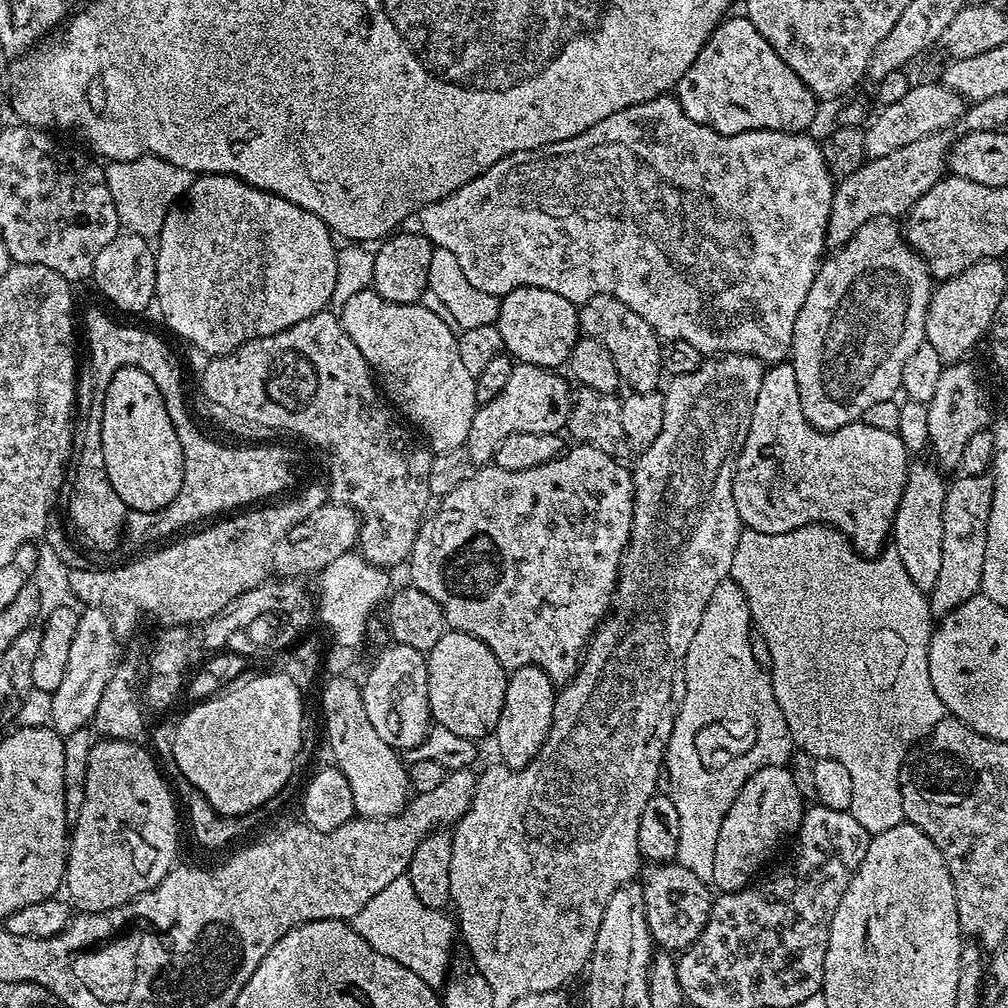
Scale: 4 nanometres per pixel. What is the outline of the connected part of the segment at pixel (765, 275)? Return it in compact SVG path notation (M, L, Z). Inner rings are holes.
M669 94L654 98L650 102L635 104L626 110L618 110L618 114L610 114L610 118L602 118L602 122L590 126L590 130L586 130L574 138L566 138L562 142L554 142L541 148L527 148L521 152L510 154L498 162L494 162L494 166L490 166L490 170L480 172L478 178L466 182L466 186L454 190L449 196L442 198L438 202L421 208L418 213L418 221L420 220L418 228L423 235L432 241L435 247L450 250L454 254L454 257L458 258L458 263L462 266L462 274L466 274L470 286L478 286L478 290L486 290L486 294L494 294L503 298L505 294L513 292L515 288L541 288L542 290L554 290L554 294L562 294L562 298L566 298L570 303L577 306L584 304L587 300L594 298L598 294L610 294L614 298L618 298L618 302L626 302L626 306L630 310L634 310L634 314L638 314L638 318L645 320L656 331L657 336L664 340L690 342L690 346L694 346L697 350L705 354L727 354L733 352L734 354L742 354L743 356L753 356L755 360L771 366L787 361L792 351L794 322L798 322L798 310L802 310L802 302L806 302L806 294L810 294L810 286L814 282L816 271L820 269L822 263L822 255L820 256L820 254L823 251L825 253L826 250L824 239L826 238L826 230L828 229L833 191L834 178L826 170L820 145L815 139L812 141L808 137L808 134L804 132L758 130L756 132L743 132L742 134L734 134L733 136L724 136L721 132L714 131L713 128L707 128L705 124L699 124L690 118L686 118L686 114L682 110L682 106L677 102L675 95Z

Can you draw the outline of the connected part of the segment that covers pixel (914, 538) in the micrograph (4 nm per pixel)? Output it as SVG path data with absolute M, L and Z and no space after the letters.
M932 462L929 464L913 463L909 467L908 481L902 490L902 498L898 502L890 537L891 547L895 548L898 558L902 558L902 566L906 569L906 574L910 574L910 582L914 582L914 586L918 586L918 590L926 594L932 591L934 582L938 582L938 569L942 566L942 506L944 505L946 480L943 480L940 475L942 475L941 469Z

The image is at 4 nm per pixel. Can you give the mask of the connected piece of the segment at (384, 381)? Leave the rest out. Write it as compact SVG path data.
M372 288L354 294L354 298L349 298L347 302L339 305L338 315L346 334L350 334L350 342L354 342L354 346L362 350L362 358L366 358L366 362L378 377L383 395L389 401L397 400L398 403L404 404L409 418L412 419L411 427L423 437L427 447L433 453L465 447L470 434L470 422L474 422L478 407L476 377L472 376L470 370L466 370L466 365L462 363L454 328L442 318L438 318L438 314L424 309L418 302L390 302L381 298Z

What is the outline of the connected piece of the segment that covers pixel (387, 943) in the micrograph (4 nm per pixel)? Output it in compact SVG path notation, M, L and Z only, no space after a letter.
M407 875L394 878L394 882L374 894L350 923L359 936L378 950L378 954L386 954L386 958L394 958L394 962L414 970L426 986L443 989L454 960L452 943L457 943L458 932L447 911L426 906L426 902L414 894L414 886L410 886Z

